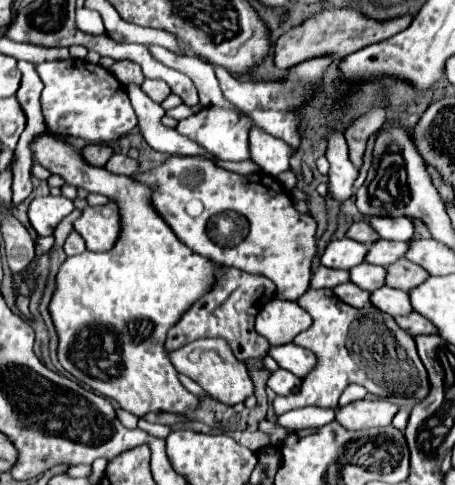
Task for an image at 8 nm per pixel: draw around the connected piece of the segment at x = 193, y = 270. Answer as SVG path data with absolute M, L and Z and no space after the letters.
M43 134L35 144L35 160L49 172L59 174L67 184L75 188L85 188L87 192L99 192L115 202L119 202L123 216L123 232L119 244L111 252L89 252L67 258L55 276L55 290L49 302L49 314L53 318L59 348L57 356L61 366L73 374L77 380L89 384L95 392L113 398L123 410L145 416L147 412L189 412L197 404L197 396L187 392L177 378L167 350L163 348L169 326L173 326L181 314L215 282L217 264L191 252L177 236L167 228L161 216L151 208L151 190L133 178L117 176L105 168L89 166L77 150L69 144L55 140L53 134Z

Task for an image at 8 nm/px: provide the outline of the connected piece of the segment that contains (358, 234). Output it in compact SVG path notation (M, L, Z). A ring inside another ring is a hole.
M361 220L361 222L349 226L349 230L347 230L347 238L357 240L357 242L361 242L361 244L373 244L379 236L377 236L377 232L375 232L367 222Z

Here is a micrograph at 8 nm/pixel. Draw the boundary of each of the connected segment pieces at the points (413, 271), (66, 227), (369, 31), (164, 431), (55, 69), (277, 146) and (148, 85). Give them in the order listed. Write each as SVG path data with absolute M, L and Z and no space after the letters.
M405 258L389 264L385 270L387 270L385 284L391 286L391 288L405 290L405 292L419 286L429 276L429 272L425 272L425 268L413 264L413 262L405 260Z
M75 210L75 212L71 212L71 214L55 228L55 248L63 246L67 234L73 230L73 222L75 222L79 216L81 216L81 210Z
M343 8L343 10L321 10L313 16L309 16L301 26L291 28L285 32L277 42L275 42L275 66L281 70L287 70L303 60L315 58L315 56L335 56L335 58L345 58L351 52L357 52L369 44L381 42L385 38L391 38L393 34L405 30L411 24L411 18L397 18L385 24L379 24L375 20L363 18L359 12Z
M139 420L139 428L141 430L145 430L145 432L149 432L151 436L157 436L157 438L167 438L169 436L169 432L171 432L171 428L169 426L161 426L161 424L149 424L149 422L145 422L145 420Z
M55 60L37 66L45 84L41 94L41 108L45 124L53 134L83 138L93 144L109 144L117 138L89 138L89 136L123 136L137 126L137 116L129 104L123 84L103 66L75 60Z
M259 130L251 132L251 154L253 162L271 176L279 176L281 172L289 170L289 156L291 148L273 136L267 136Z
M145 80L143 84L141 84L141 90L153 100L153 102L163 102L169 94L171 94L171 88L169 88L169 84L167 82L163 82L163 80Z

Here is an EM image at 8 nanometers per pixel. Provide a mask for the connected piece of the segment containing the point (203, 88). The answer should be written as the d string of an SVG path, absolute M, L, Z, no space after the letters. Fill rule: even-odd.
M149 46L149 52L161 64L185 72L193 80L193 84L197 86L203 106L207 106L207 104L227 104L227 100L223 100L215 70L209 62L203 62L195 56L175 56L173 52L169 52L167 48L161 48L161 46Z

